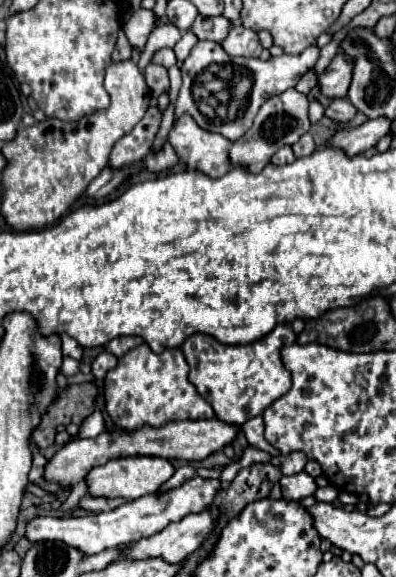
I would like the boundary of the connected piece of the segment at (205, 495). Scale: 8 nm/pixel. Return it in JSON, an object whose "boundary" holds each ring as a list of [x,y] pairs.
{"boundary":[[[193,478],[185,482],[181,488],[175,488],[167,494],[149,494],[137,500],[131,500],[111,512],[99,512],[89,514],[83,518],[55,518],[55,516],[39,516],[27,524],[27,540],[31,544],[35,542],[63,542],[71,548],[77,548],[85,554],[99,554],[107,548],[115,548],[121,544],[137,542],[142,538],[153,536],[155,532],[161,532],[167,524],[181,520],[183,516],[191,512],[201,512],[213,504],[213,498],[219,490],[219,480],[203,480]]]}

